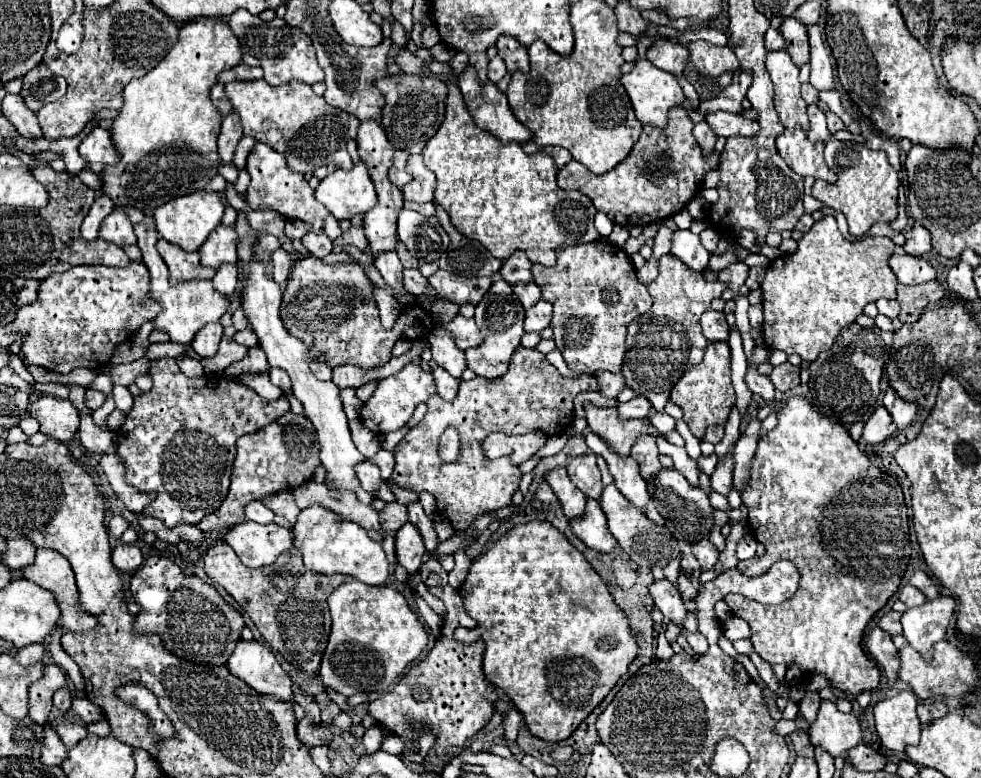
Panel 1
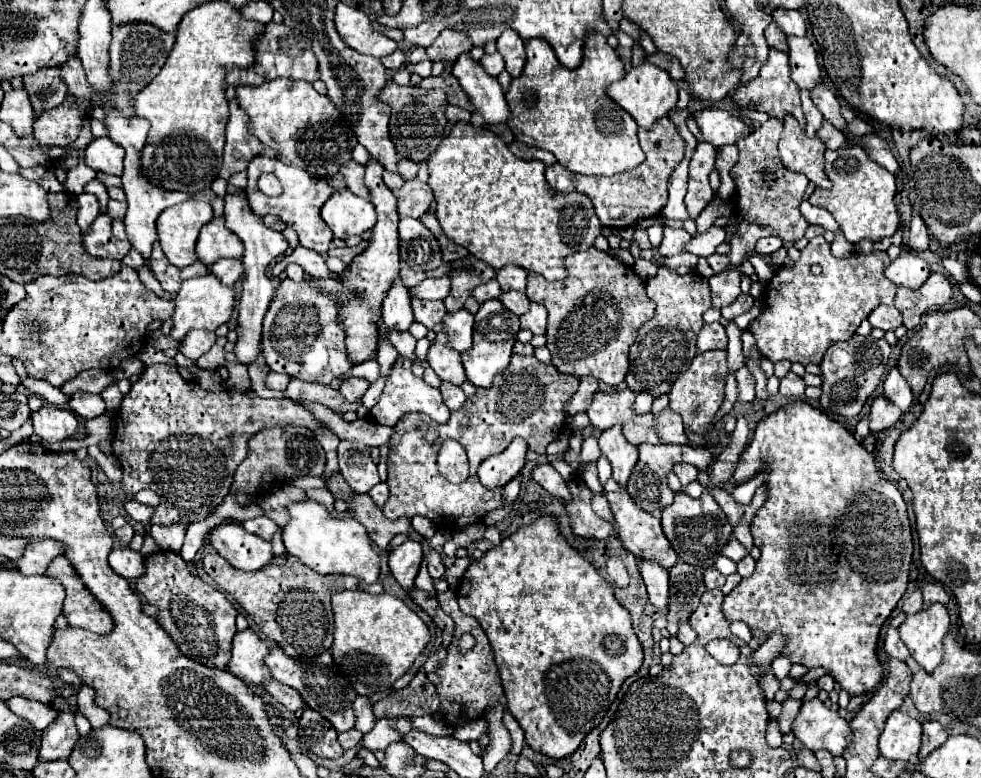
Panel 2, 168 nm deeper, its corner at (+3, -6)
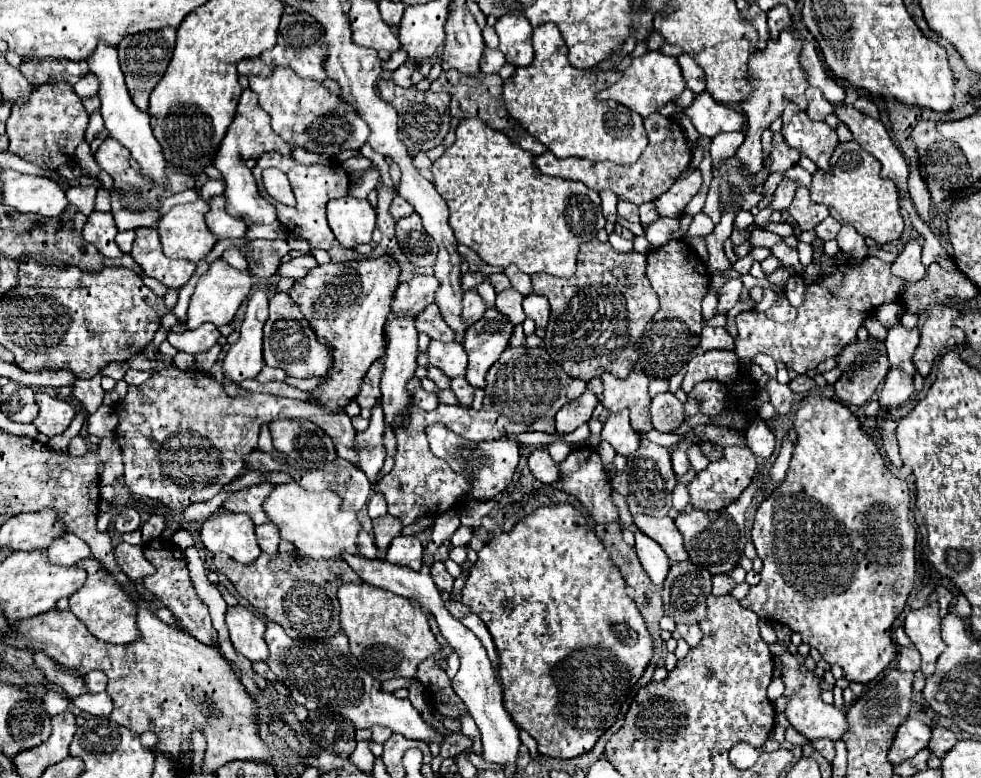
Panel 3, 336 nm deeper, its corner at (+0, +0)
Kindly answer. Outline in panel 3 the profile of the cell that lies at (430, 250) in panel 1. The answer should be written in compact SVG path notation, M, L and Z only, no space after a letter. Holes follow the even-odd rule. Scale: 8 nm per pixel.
M409 215L397 221L395 225L397 241L403 255L419 267L433 267L437 259L437 243L427 235L425 227L421 225L419 215Z

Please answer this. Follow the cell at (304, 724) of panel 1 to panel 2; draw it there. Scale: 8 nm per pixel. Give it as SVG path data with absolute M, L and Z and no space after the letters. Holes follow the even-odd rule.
M306 709L298 719L298 741L304 753L316 753L318 757L336 759L342 757L344 749L338 743L338 733L320 713Z

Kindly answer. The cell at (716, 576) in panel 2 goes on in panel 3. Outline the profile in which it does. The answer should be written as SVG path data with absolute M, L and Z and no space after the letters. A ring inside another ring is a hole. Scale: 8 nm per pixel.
M715 575L713 577L713 593L715 595L725 595L735 587L735 579L729 575Z

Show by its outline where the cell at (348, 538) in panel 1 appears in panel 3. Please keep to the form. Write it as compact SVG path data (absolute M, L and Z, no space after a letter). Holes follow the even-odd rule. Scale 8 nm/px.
M297 481L275 485L275 491L267 497L265 513L279 527L281 539L291 541L299 555L311 559L341 559L343 553L361 555L357 547L357 535L361 523L355 511L341 509L341 497L329 489L321 493L305 491Z

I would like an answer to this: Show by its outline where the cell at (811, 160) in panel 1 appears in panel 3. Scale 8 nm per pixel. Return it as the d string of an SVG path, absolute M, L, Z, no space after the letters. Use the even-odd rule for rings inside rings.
M787 103L781 133L789 147L809 157L819 169L829 171L829 157L839 145L839 139L835 129L831 129L825 121L811 121L795 103Z

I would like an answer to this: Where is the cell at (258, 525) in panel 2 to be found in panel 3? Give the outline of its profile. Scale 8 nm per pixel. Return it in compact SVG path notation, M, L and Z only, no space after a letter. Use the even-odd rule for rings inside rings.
M263 523L263 525L257 525L257 539L259 539L259 545L265 553L275 553L277 551L277 545L279 545L279 527L275 523Z

